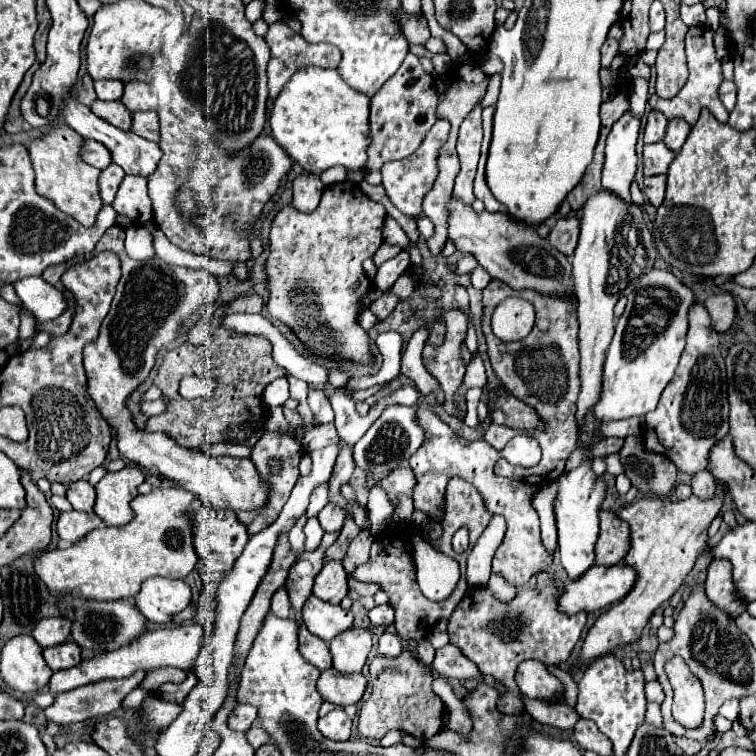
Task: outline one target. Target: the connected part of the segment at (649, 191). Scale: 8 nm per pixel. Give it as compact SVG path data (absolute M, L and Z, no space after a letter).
M653 175L653 177L645 177L645 187L643 187L643 195L647 197L647 201L655 207L659 207L665 199L665 175Z

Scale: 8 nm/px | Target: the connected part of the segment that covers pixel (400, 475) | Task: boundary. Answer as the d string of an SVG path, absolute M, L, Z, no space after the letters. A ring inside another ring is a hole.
M397 467L395 471L391 471L387 477L377 481L375 485L381 487L389 495L389 501L395 509L397 501L399 501L399 495L413 495L415 475L413 475L411 467Z

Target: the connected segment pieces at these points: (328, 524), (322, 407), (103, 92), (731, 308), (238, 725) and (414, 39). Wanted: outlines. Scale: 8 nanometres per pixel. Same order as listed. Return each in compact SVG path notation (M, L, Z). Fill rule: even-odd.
M329 503L329 505L323 507L323 511L317 515L317 519L319 519L319 523L321 523L321 527L323 527L325 533L337 533L343 527L345 513L337 505Z
M309 389L307 401L309 401L309 407L311 407L315 419L317 419L321 425L333 421L333 409L331 409L331 403L329 403L329 399L325 397L325 393L321 393L321 391L311 391L311 389Z
M99 79L95 81L95 91L97 91L97 99L115 101L121 99L123 95L123 83L117 79Z
M719 293L719 295L711 295L705 301L705 309L711 315L711 323L713 329L717 333L725 333L731 329L733 319L735 319L735 299L731 293Z
M237 705L229 715L229 729L247 731L257 719L257 709L251 705Z
M409 17L405 23L403 23L403 31L409 39L411 45L425 45L427 39L431 37L429 35L429 27L427 27L427 19L417 19L417 17Z

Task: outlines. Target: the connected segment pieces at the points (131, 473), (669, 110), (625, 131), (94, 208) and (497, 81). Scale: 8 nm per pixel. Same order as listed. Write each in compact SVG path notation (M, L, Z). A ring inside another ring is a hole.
M123 467L117 473L107 473L97 485L95 513L105 525L127 525L133 519L131 501L137 497L137 487L145 481L145 475L137 467Z
M689 27L687 31L687 37L685 37L685 53L687 53L687 67L689 67L689 77L687 77L687 83L681 87L681 91L673 97L673 99L661 99L659 95L651 95L649 97L649 105L653 109L659 109L665 113L667 119L673 119L673 117L681 117L685 119L687 123L697 123L697 117L699 117L699 111L703 107L707 107L717 121L721 123L727 123L727 109L723 107L723 103L719 101L719 95L717 95L717 89L723 81L723 75L721 75L721 63L719 59L715 57L715 47L713 47L713 31L707 29L707 27Z
M631 109L621 115L607 135L605 145L605 165L603 165L603 187L617 193L621 199L631 201L629 185L637 171L637 135L641 129L641 119L633 115Z
M61 125L61 127L55 127L45 137L29 143L27 149L29 149L29 157L35 171L37 193L53 201L53 205L59 211L65 211L65 215L77 219L77 223L81 223L83 227L91 227L99 211L103 209L103 201L99 197L99 187L97 187L97 179L101 171L81 161L79 157L81 143L83 143L81 135L77 135L67 125Z
M499 73L491 75L489 85L487 85L487 93L483 97L483 108L487 107L487 105L495 105L497 95L499 95L499 85L501 85L501 75Z

